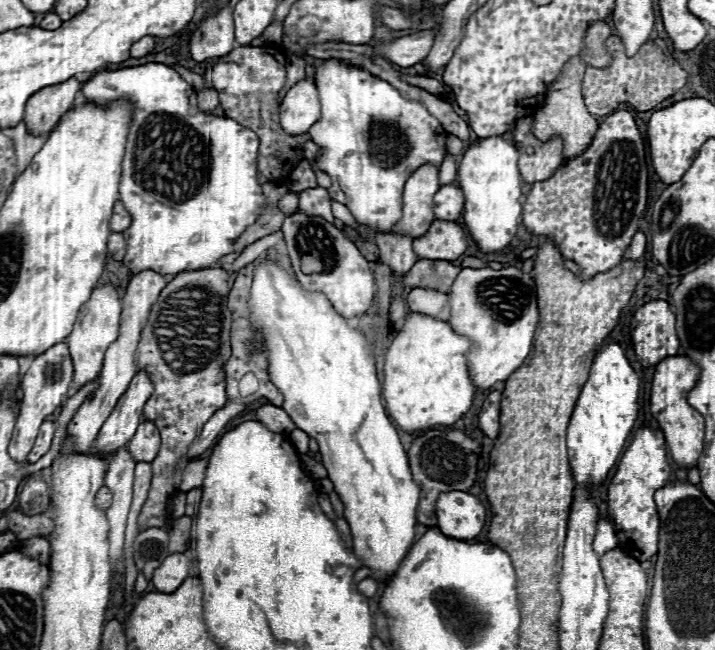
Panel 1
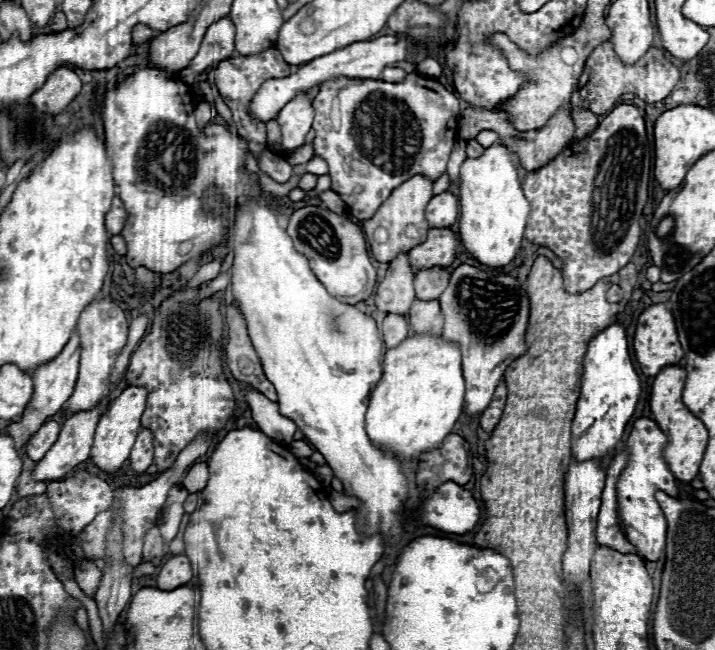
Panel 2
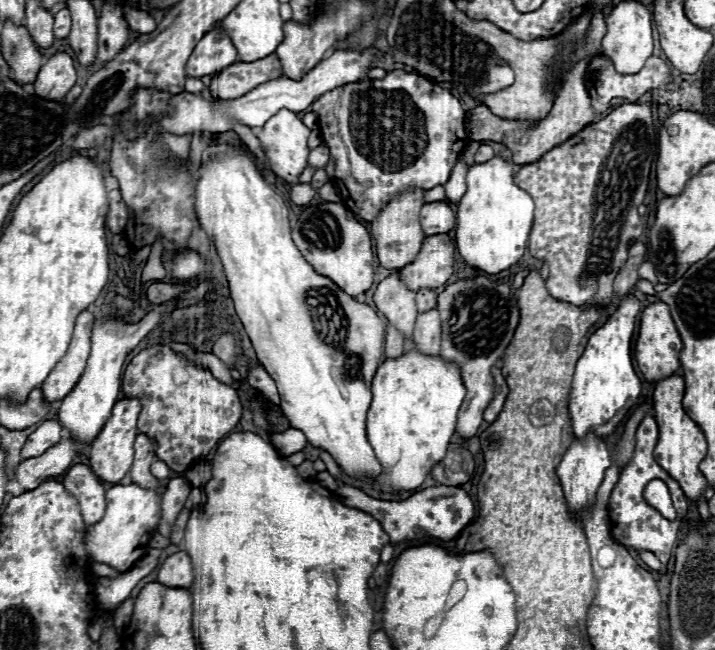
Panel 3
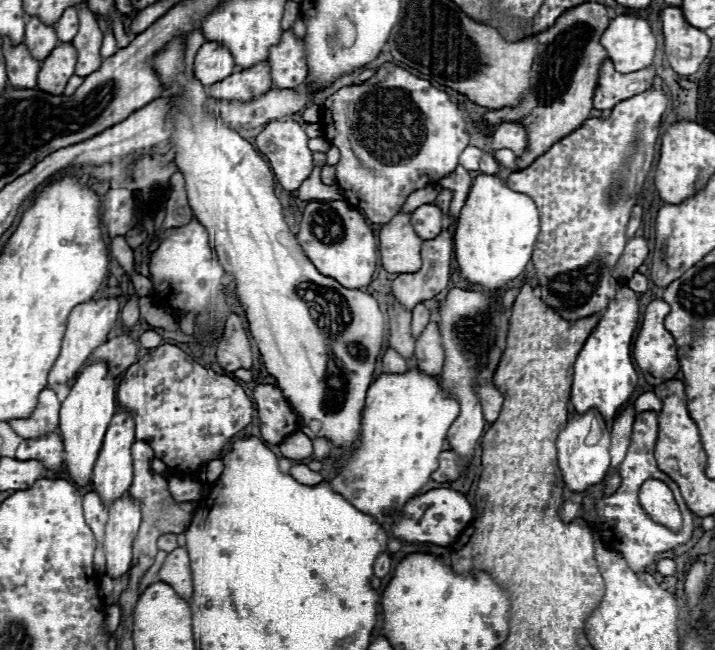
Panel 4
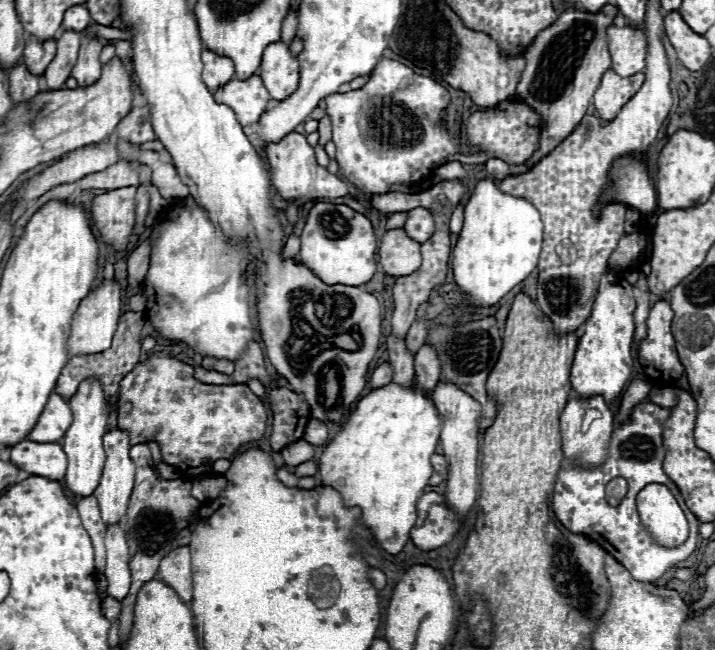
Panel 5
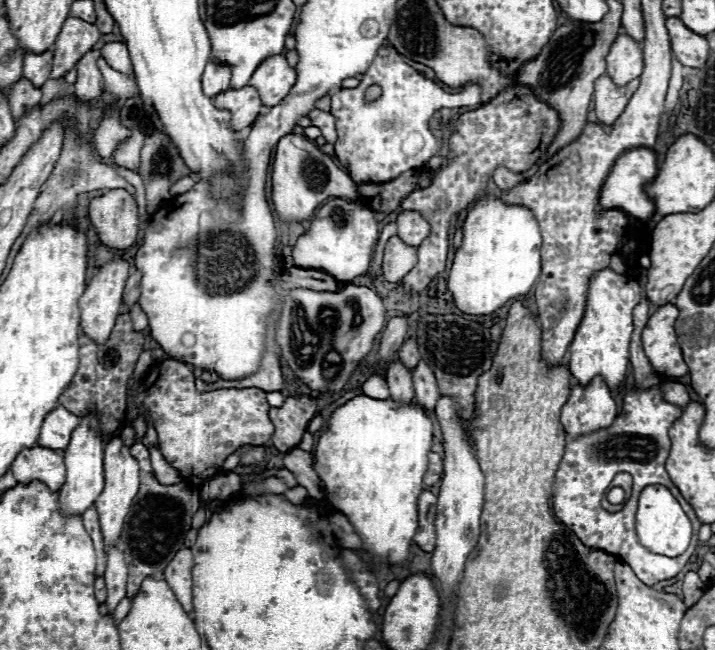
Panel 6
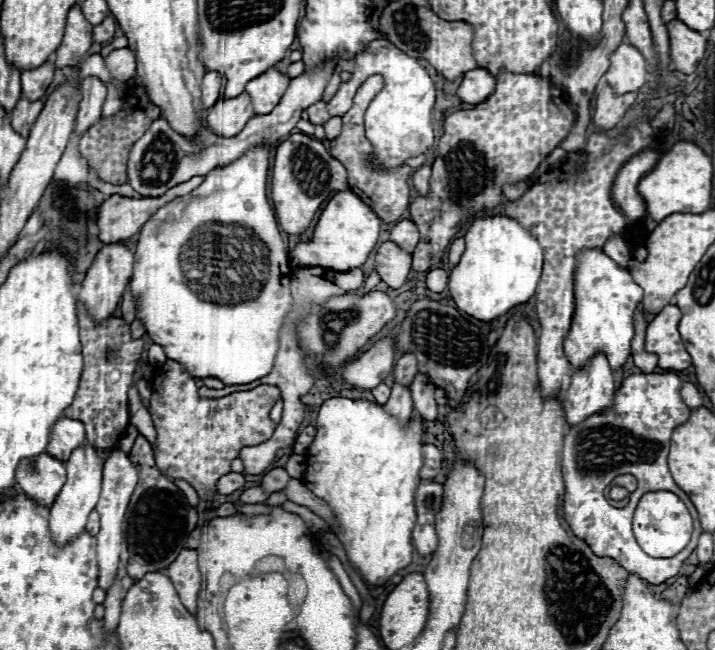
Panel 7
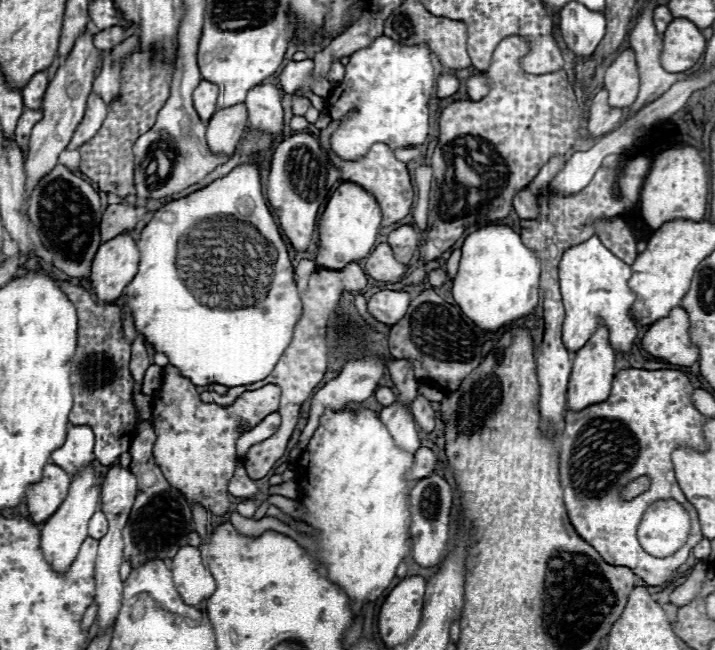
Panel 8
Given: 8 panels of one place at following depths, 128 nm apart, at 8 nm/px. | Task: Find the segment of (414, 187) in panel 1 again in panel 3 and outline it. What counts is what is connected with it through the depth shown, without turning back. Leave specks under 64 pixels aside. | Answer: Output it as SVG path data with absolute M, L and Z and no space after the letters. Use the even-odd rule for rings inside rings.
M332 182L324 184L322 188L318 188L318 194L320 194L320 196L322 196L322 200L326 200L326 202L340 202L338 190L334 188L334 184L332 184ZM410 188L406 192L396 194L376 216L376 220L372 222L372 240L376 244L376 254L378 254L380 266L398 270L414 260L414 256L418 254L418 250L422 246L422 240L426 238L420 228L420 220L418 220L422 204L424 204L424 190Z

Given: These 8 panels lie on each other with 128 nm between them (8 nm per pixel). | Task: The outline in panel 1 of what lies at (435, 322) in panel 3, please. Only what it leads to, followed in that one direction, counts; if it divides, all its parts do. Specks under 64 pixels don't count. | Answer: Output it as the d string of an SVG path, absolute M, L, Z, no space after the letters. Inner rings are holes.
M414 288L414 290L408 294L408 308L410 308L412 312L422 312L422 314L434 316L434 318L438 318L438 320L448 320L448 316L450 316L448 292Z

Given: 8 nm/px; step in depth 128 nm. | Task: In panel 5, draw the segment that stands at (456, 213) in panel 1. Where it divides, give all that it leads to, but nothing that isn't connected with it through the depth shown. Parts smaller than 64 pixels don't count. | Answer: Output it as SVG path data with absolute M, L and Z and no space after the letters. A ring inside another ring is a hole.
M414 208L408 212L406 224L404 224L406 234L416 240L416 242L426 242L428 238L432 238L434 232L434 216L430 210L426 208Z

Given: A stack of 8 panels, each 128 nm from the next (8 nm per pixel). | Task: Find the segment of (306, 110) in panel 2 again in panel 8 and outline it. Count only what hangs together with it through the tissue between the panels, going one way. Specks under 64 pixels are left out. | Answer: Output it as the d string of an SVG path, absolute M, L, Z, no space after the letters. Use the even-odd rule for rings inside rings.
M294 134L276 146L272 156L266 196L274 212L278 214L278 222L284 236L290 240L290 244L296 250L304 252L308 248L314 234L318 208L322 206L322 202L326 202L332 188L340 182L344 182L340 176L340 170L332 166L332 162L328 160L326 152L322 150L320 142L314 136Z

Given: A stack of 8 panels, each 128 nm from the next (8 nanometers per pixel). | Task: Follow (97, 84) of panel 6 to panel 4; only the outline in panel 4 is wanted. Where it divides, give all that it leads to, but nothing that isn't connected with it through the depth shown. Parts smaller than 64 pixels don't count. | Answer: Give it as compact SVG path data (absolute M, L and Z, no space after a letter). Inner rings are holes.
M86 2L74 6L80 12L80 26L78 34L72 40L72 46L76 48L78 62L76 62L76 74L78 76L88 76L96 72L102 64L100 58L100 44L102 44L102 30L98 26L96 16L88 10Z

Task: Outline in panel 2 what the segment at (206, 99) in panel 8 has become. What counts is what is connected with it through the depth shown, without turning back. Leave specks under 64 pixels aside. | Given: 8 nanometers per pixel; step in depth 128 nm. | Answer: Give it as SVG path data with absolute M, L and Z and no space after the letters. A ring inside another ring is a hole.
M220 18L214 22L200 44L198 54L192 58L190 66L180 72L180 80L188 86L194 84L194 76L206 68L214 68L222 60L228 60L234 54L234 24L230 18Z

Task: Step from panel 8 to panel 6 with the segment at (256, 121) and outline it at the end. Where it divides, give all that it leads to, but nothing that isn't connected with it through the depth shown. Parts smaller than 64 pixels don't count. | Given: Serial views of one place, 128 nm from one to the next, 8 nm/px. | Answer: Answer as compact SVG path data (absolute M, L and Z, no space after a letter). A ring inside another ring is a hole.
M284 54L268 56L260 68L256 68L252 80L248 82L260 94L264 106L278 106L296 82L296 70L288 66Z

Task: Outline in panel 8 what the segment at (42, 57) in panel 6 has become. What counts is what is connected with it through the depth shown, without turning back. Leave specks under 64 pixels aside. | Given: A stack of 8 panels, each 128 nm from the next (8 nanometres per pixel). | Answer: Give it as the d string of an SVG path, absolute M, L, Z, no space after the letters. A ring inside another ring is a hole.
M38 72L36 76L32 76L32 80L22 88L22 96L24 96L24 106L38 110L44 98L48 86L48 74L46 72Z

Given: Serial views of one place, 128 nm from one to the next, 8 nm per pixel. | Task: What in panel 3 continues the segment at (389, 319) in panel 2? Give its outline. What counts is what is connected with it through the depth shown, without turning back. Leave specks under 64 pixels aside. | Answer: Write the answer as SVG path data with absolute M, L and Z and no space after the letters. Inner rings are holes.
M388 324L388 330L386 330L386 356L396 358L402 352L404 352L404 336L400 336L398 328L392 328L392 324Z

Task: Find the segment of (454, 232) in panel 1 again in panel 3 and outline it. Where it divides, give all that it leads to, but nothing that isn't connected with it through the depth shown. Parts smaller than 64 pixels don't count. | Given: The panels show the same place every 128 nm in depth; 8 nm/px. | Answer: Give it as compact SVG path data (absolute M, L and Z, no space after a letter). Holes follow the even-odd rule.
M448 234L428 236L416 258L406 264L400 274L410 290L442 288L452 274L454 242Z

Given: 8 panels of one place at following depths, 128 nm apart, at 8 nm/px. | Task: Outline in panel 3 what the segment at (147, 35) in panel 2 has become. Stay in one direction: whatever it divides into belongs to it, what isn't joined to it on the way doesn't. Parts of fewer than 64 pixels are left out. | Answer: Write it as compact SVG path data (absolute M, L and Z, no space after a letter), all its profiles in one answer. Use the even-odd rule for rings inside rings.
M126 10L126 20L130 24L130 30L138 34L148 34L156 30L156 20L140 10Z

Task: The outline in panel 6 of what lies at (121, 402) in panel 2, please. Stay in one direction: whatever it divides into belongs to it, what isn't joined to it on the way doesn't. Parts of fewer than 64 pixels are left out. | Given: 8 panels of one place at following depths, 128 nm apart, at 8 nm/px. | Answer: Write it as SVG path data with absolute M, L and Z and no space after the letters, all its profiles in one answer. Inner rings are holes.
M114 436L104 450L104 474L106 474L106 486L102 490L102 494L96 498L96 508L100 514L100 524L102 524L102 534L104 534L104 544L116 544L120 530L122 530L122 522L124 516L128 514L128 508L132 504L132 498L138 492L138 464L136 460L132 460L130 448L124 446L120 436Z

